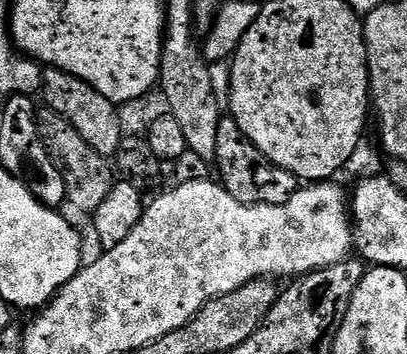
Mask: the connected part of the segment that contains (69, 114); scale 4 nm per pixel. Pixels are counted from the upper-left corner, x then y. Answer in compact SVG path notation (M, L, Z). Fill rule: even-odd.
M49 67L43 68L42 96L42 103L61 114L61 118L65 118L65 122L69 122L69 126L73 126L73 130L81 134L81 138L85 138L85 142L89 142L89 146L93 146L97 154L114 157L125 135L125 129L119 121L120 109L112 104L109 98L105 98L96 88L89 86L89 82L68 72L62 72L60 68Z

